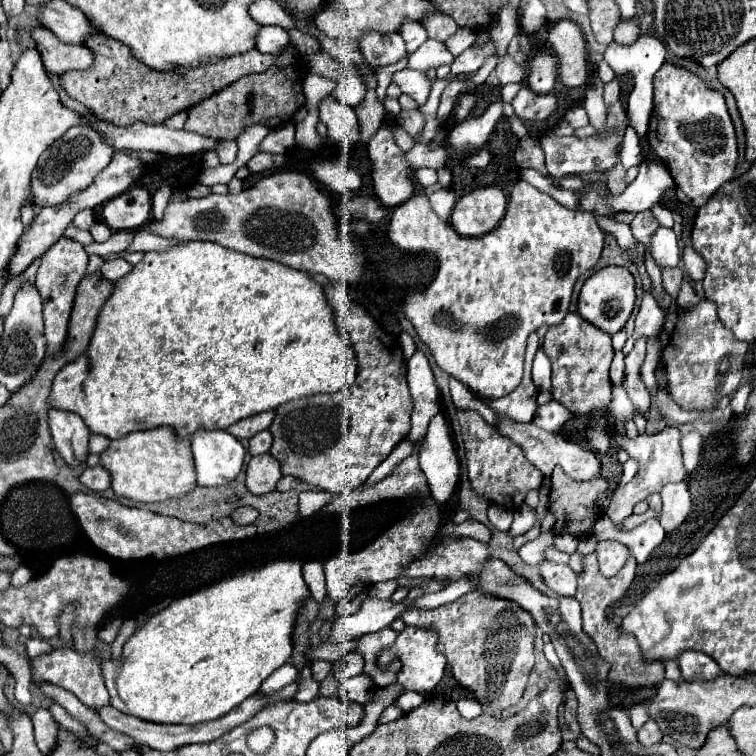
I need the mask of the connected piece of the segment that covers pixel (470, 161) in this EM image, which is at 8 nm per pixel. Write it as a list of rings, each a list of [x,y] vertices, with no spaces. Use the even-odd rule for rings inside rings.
[[[480,149],[480,151],[472,153],[464,163],[466,163],[468,167],[486,167],[488,161],[490,161],[490,153],[488,153],[488,149]]]

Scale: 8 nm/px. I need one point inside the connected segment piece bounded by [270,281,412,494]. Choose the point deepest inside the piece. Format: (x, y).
(333, 442)

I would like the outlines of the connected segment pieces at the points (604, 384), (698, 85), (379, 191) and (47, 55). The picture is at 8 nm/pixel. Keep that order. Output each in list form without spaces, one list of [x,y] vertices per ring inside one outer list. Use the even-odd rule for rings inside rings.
[[[568,313],[562,323],[548,329],[542,347],[552,363],[554,399],[576,415],[586,415],[592,409],[602,409],[608,413],[608,403],[610,403],[608,369],[614,357],[610,335],[596,329],[578,313]],[[584,335],[588,335],[588,339]]]
[[[666,61],[654,75],[654,111],[650,117],[648,143],[654,149],[654,153],[664,161],[664,165],[670,169],[676,185],[690,197],[690,201],[696,207],[702,207],[724,183],[734,179],[738,145],[724,95],[712,91],[698,75],[684,75],[684,67],[674,65],[670,61]]]
[[[380,127],[368,143],[368,157],[374,163],[374,189],[378,199],[386,207],[404,203],[412,193],[410,167],[404,161],[404,153],[392,139],[392,127]]]
[[[34,29],[32,37],[42,55],[44,67],[50,73],[64,75],[68,71],[88,71],[94,61],[94,53],[82,45],[64,45],[48,29]]]

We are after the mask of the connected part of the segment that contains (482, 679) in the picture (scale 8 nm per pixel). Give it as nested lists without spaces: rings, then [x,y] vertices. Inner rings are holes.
[[[470,591],[462,595],[458,601],[436,607],[436,609],[412,609],[402,613],[402,621],[412,627],[422,627],[426,631],[434,631],[438,635],[438,645],[436,651],[444,653],[454,679],[466,687],[470,693],[476,695],[476,699],[482,703],[484,711],[504,711],[512,705],[516,705],[528,685],[528,677],[535,664],[534,637],[536,637],[536,625],[532,621],[532,616],[528,615],[520,605],[498,599],[486,593],[476,593]]]

